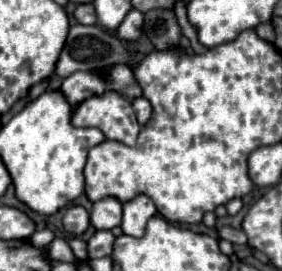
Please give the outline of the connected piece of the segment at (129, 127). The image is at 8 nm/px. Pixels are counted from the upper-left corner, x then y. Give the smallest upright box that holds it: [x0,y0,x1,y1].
[73,93,141,145]

